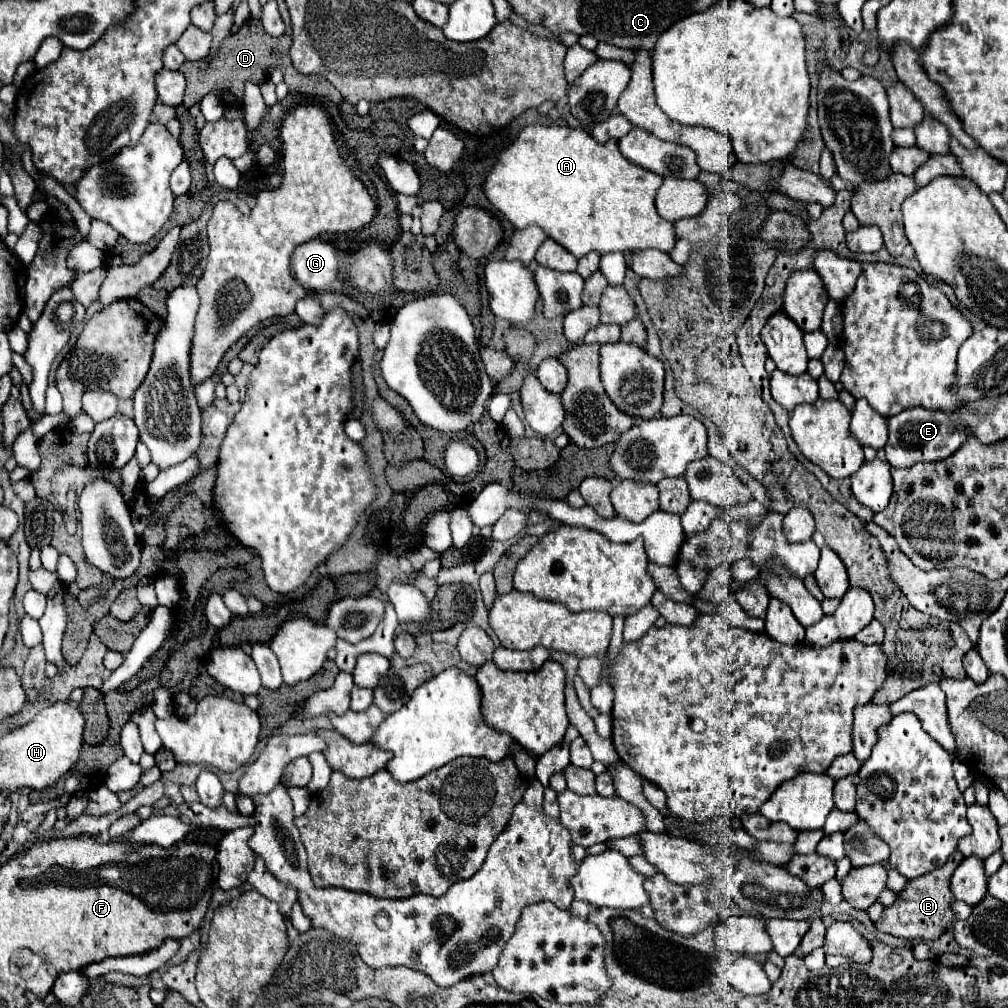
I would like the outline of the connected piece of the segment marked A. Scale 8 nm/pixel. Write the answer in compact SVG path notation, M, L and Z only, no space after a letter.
M528 125L520 131L518 139L500 153L498 163L492 167L484 181L484 193L488 201L516 229L536 225L578 259L590 251L596 251L600 255L612 251L638 253L644 249L670 253L670 249L674 249L676 245L674 223L660 217L654 207L654 197L662 181L662 177L628 163L622 157L616 141L600 145L582 129L558 125Z

